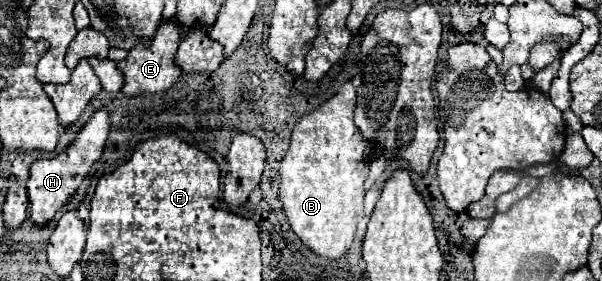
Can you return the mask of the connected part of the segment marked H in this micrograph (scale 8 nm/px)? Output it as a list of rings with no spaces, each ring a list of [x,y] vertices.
[[[100,107],[94,111],[94,115],[86,121],[86,125],[76,133],[76,139],[62,153],[58,153],[54,159],[36,159],[32,163],[26,191],[32,205],[30,215],[38,225],[48,223],[56,215],[56,211],[70,199],[70,195],[80,187],[82,179],[90,173],[92,163],[100,159],[108,133],[110,133],[108,111]]]

